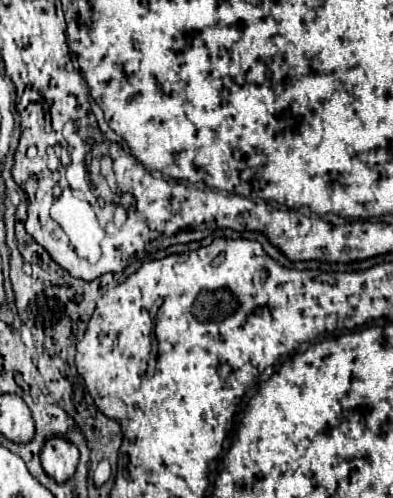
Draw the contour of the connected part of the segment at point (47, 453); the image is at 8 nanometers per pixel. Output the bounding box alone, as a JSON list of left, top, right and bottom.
[41,436,79,482]

